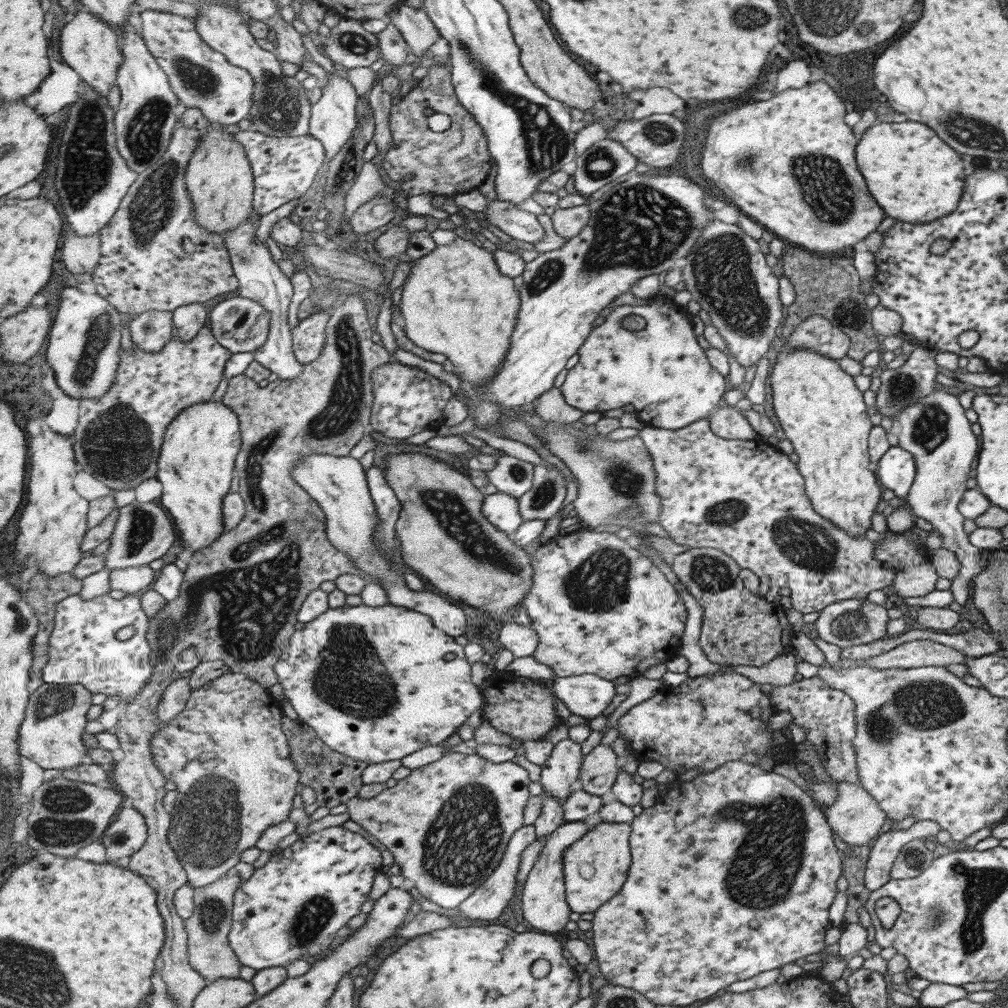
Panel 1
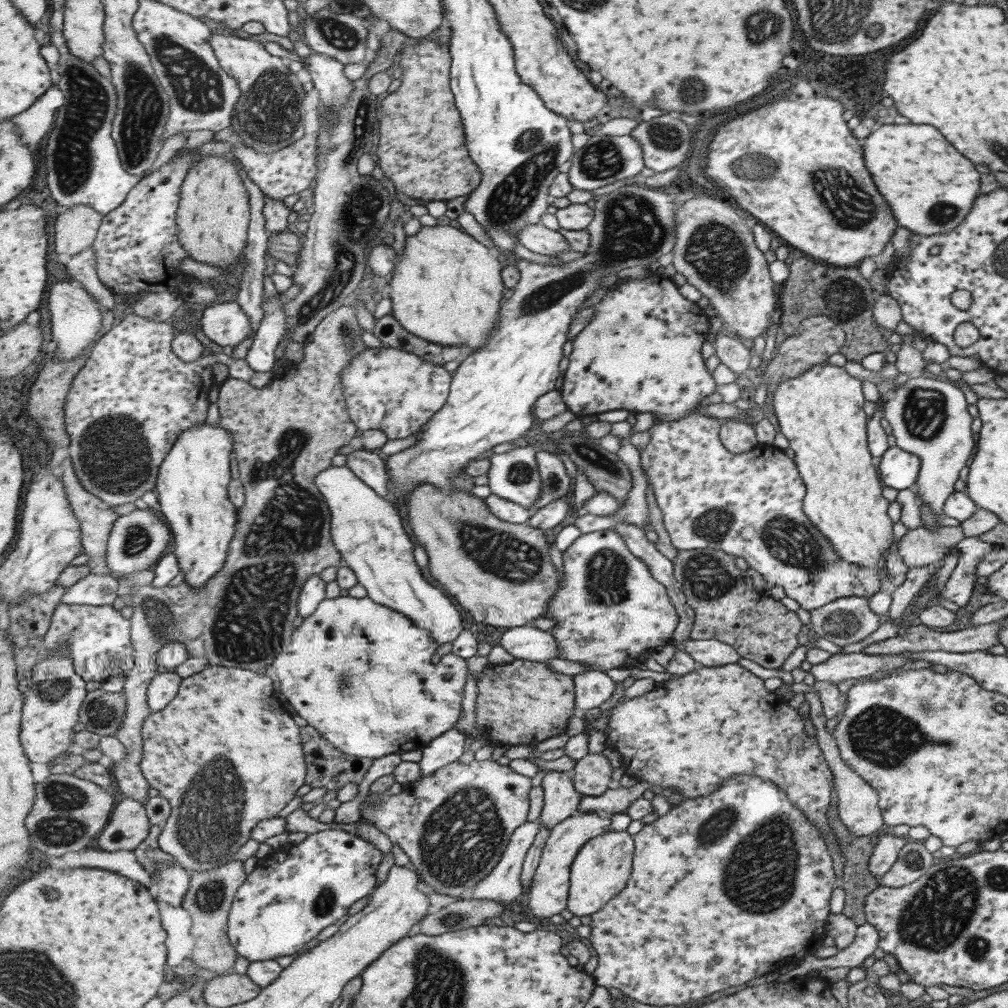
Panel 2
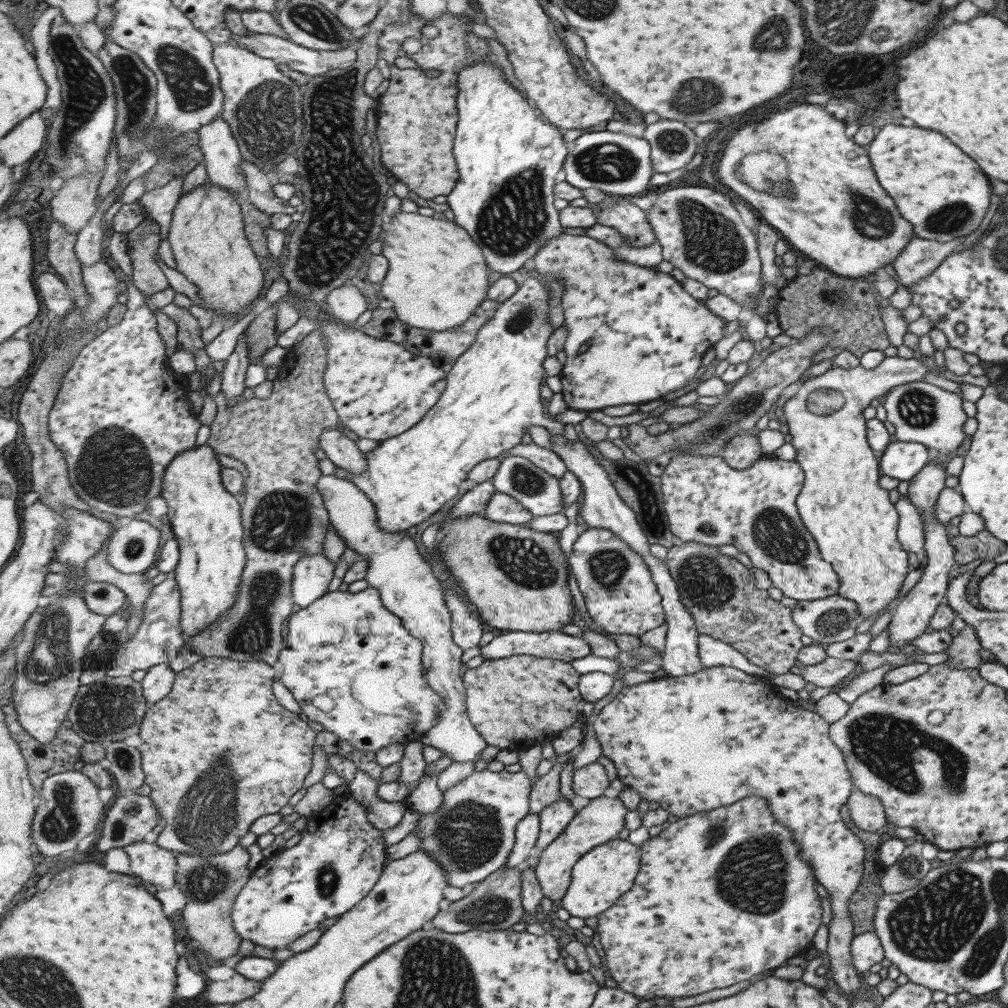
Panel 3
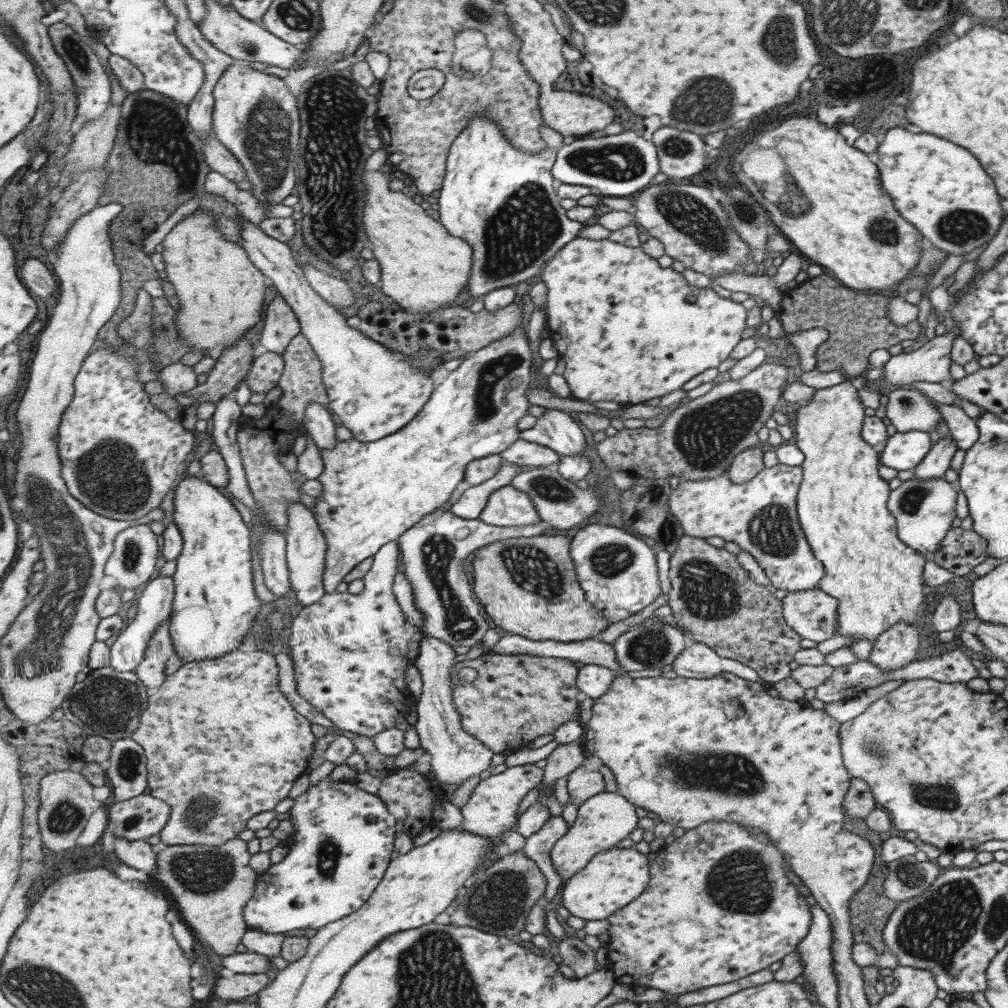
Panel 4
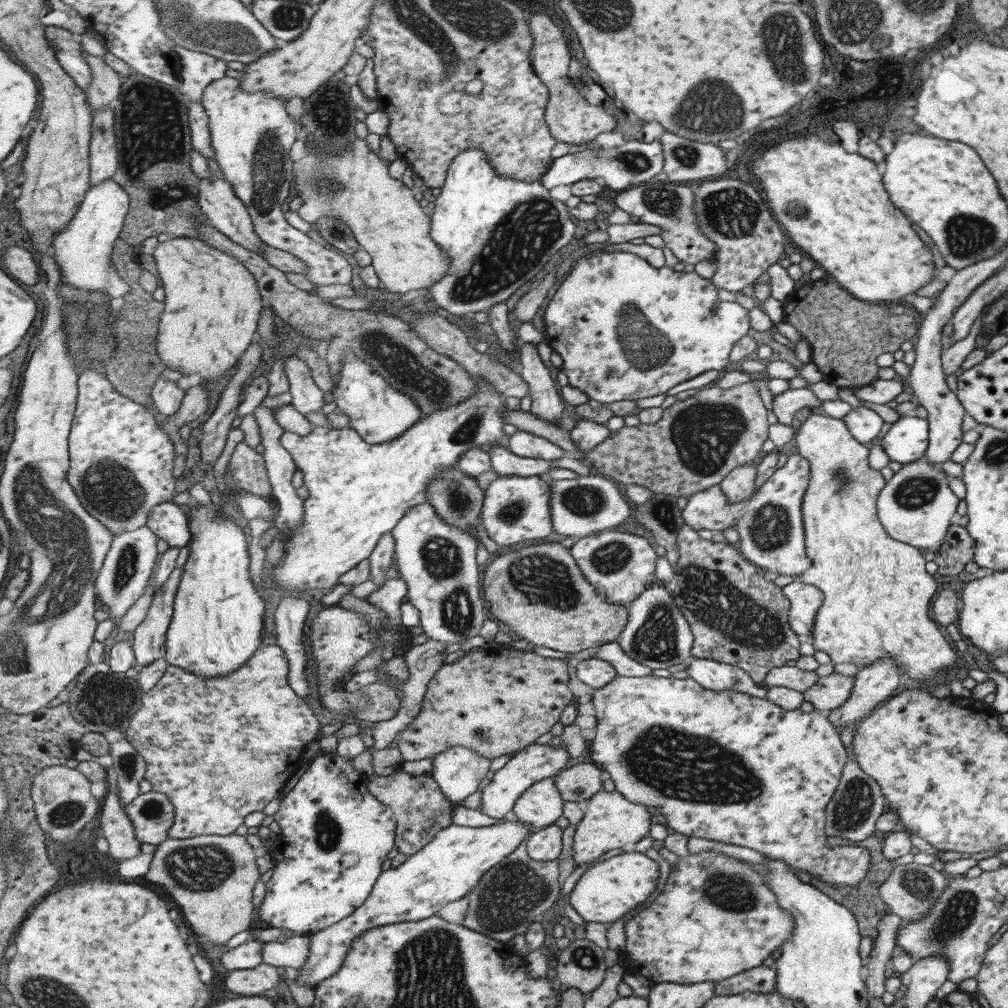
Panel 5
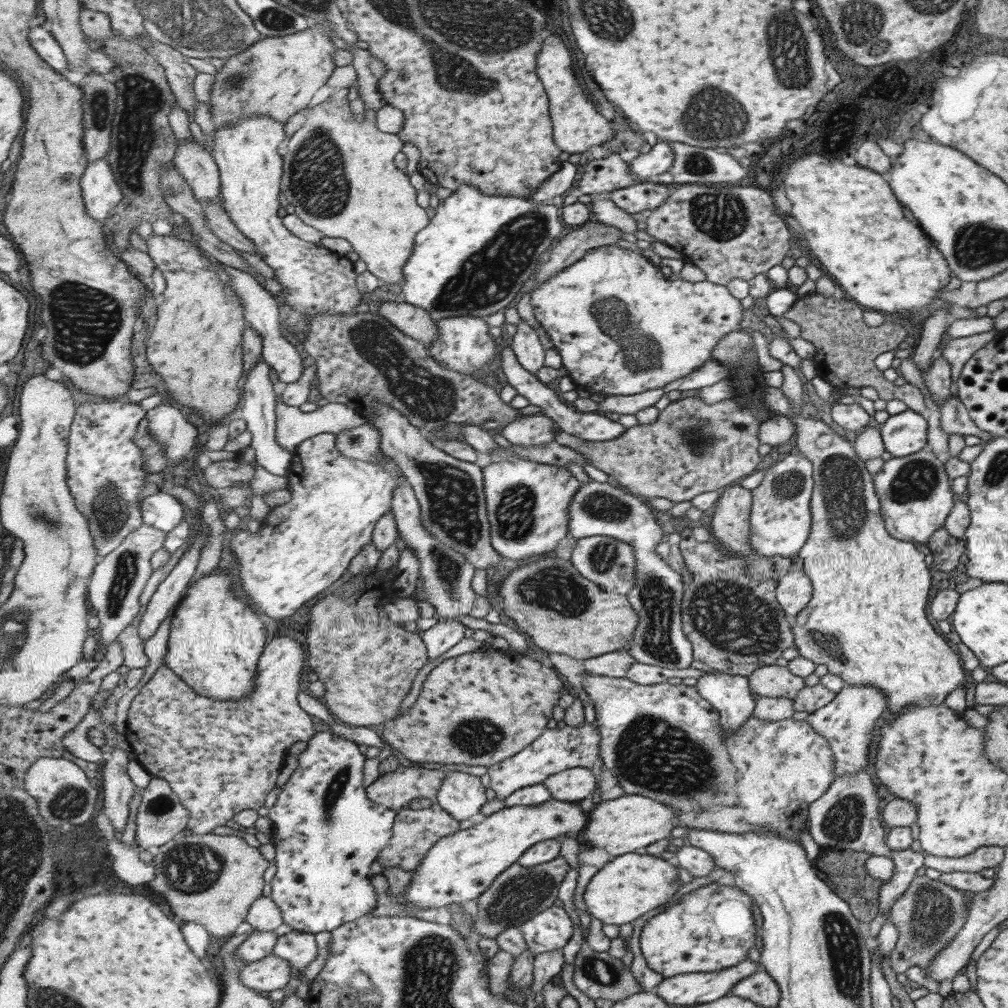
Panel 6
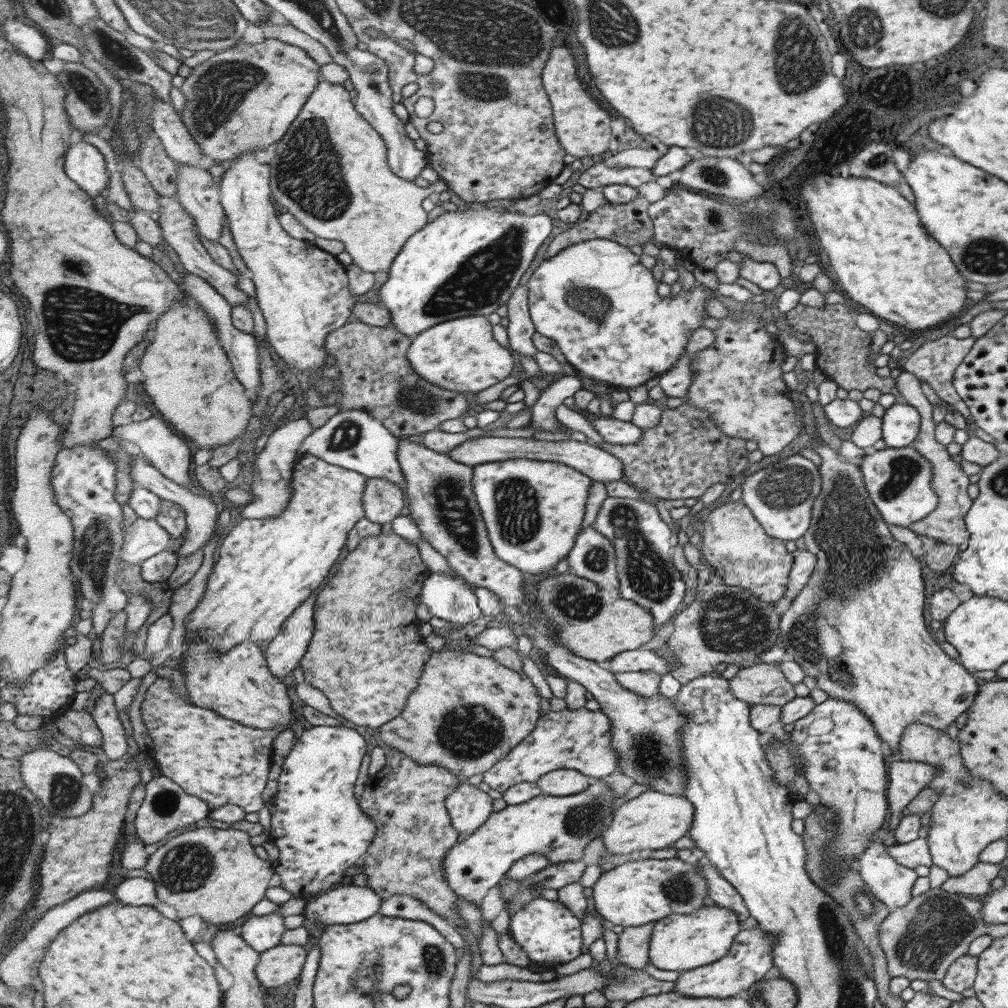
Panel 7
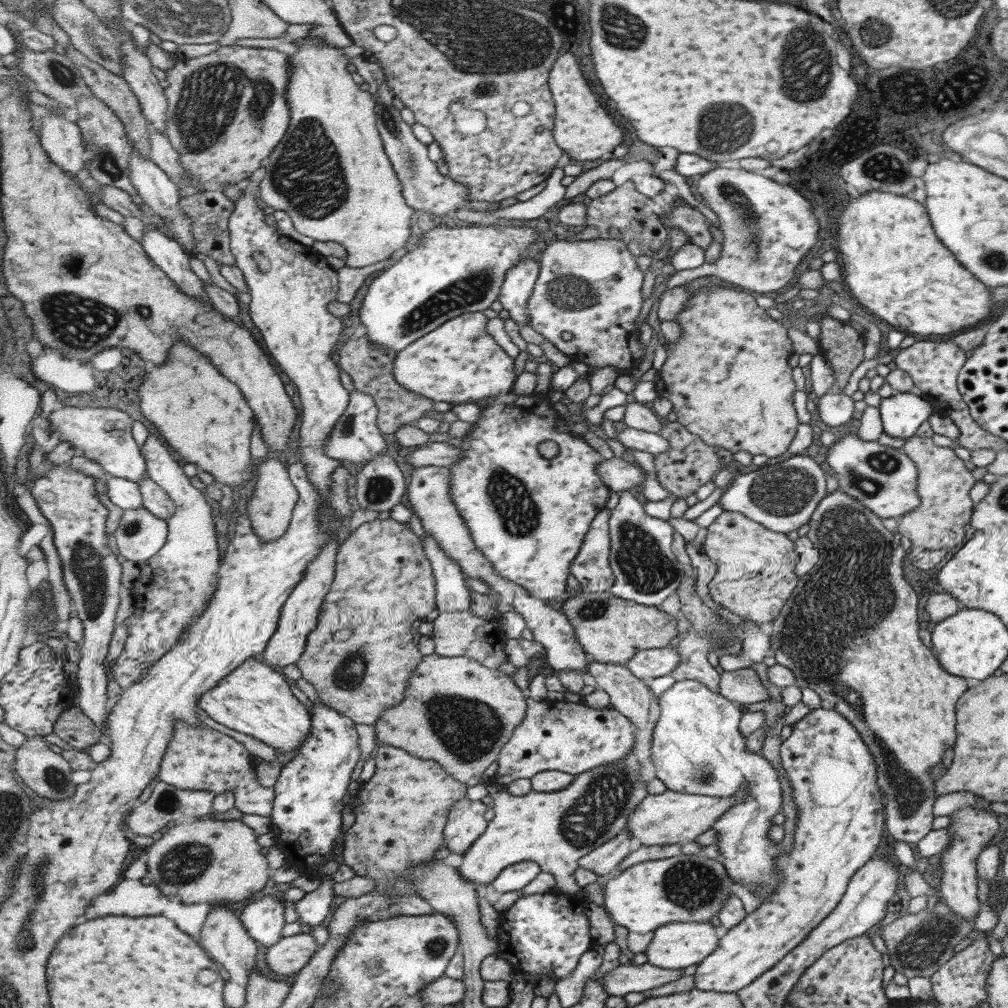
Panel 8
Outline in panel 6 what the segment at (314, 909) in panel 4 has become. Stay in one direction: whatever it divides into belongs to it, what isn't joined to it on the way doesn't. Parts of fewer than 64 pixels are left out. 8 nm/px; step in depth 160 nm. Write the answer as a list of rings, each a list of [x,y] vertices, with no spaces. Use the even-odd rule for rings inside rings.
[[[333,729],[316,732],[316,735],[308,742],[307,750],[299,756],[298,769],[290,776],[285,786],[281,788],[276,803],[270,808],[268,818],[272,821],[273,831],[271,842],[276,848],[275,864],[276,874],[272,880],[272,895],[270,896],[281,908],[284,914],[284,922],[290,924],[294,930],[304,933],[317,934],[325,931],[332,932],[347,923],[358,921],[360,918],[370,916],[379,904],[379,895],[372,882],[371,866],[378,860],[378,854],[389,844],[394,833],[394,824],[397,813],[387,806],[373,802],[366,793],[363,786],[363,770],[367,762],[363,752],[359,750],[359,745],[348,738],[342,737]]]

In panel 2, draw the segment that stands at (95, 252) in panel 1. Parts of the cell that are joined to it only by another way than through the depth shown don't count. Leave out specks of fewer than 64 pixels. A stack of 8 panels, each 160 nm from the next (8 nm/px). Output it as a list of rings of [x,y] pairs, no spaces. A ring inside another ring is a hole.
[[[89,205],[60,209],[54,225],[56,252],[64,264],[71,256],[93,246],[104,219],[102,212]]]

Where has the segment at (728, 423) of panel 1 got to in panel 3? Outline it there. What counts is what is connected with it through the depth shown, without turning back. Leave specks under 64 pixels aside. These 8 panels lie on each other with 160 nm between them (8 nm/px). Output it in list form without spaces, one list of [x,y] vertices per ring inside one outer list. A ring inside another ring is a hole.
[[[738,434],[726,442],[721,457],[725,459],[727,466],[743,470],[750,468],[762,456],[762,451],[760,442],[753,435]]]

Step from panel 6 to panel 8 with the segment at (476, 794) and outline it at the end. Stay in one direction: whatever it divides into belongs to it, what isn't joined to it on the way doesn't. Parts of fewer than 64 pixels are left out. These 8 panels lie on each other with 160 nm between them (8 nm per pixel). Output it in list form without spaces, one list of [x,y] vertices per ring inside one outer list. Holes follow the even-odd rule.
[[[464,798],[451,809],[444,834],[445,853],[450,851],[463,856],[470,850],[490,824],[487,820],[489,807],[481,801]]]

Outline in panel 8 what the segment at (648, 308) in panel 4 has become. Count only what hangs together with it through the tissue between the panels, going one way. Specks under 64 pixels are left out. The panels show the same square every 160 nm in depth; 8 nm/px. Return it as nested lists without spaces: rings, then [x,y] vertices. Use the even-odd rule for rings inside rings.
[[[616,239],[555,241],[542,251],[540,276],[528,300],[531,327],[548,339],[571,360],[600,368],[613,366],[617,372],[631,372],[643,362],[647,350],[639,340],[639,327],[635,324],[643,308],[643,282],[645,274],[637,266],[627,244]]]

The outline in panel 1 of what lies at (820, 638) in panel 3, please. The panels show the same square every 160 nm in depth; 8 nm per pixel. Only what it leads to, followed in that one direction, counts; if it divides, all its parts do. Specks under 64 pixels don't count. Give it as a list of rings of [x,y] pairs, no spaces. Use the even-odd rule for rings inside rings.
[[[845,599],[825,606],[819,612],[817,620],[813,622],[817,631],[817,636],[829,644],[842,649],[853,646],[869,644],[870,642],[889,637],[886,633],[888,617],[885,608],[878,604],[863,599]]]

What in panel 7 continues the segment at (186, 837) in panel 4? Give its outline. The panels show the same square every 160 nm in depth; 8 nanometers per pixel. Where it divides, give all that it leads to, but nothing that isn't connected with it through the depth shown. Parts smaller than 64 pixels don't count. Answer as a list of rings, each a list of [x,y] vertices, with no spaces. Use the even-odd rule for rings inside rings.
[[[315,589],[295,614],[287,618],[282,632],[266,643],[268,665],[280,679],[291,676],[308,654],[316,629],[315,607],[319,595]],[[157,677],[145,692],[145,699],[139,710],[148,734],[153,739],[156,751],[154,762],[159,772],[179,783],[189,794],[208,802],[211,811],[224,804],[236,804],[247,813],[263,810],[265,805],[269,805],[263,795],[269,782],[273,743],[279,734],[290,726],[278,726],[273,730],[245,726],[217,714],[214,710],[193,704],[189,697],[187,701],[183,700],[176,690],[177,685],[173,685],[169,678]]]

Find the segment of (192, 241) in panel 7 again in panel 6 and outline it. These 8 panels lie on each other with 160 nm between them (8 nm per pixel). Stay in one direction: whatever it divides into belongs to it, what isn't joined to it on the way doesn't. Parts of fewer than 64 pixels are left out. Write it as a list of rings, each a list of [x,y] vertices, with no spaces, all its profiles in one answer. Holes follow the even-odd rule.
[[[222,264],[222,266],[226,268],[226,271],[231,275],[231,279],[233,279],[232,288],[234,288],[234,291],[241,297],[248,324],[254,329],[257,329],[263,337],[263,358],[265,358],[271,368],[276,372],[277,378],[280,381],[285,383],[297,382],[297,380],[303,376],[303,358],[301,358],[301,352],[297,350],[299,346],[293,346],[293,344],[283,336],[280,310],[276,297],[268,291],[265,291],[251,274],[245,274],[245,271],[230,267],[226,264]]]

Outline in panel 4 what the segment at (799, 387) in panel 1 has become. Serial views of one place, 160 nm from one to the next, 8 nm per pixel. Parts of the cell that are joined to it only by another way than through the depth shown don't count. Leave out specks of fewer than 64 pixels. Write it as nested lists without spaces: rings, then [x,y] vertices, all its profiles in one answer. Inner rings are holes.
[[[955,325],[951,330],[940,336],[934,336],[931,340],[925,342],[920,348],[912,350],[909,353],[900,353],[899,355],[890,356],[889,360],[883,367],[883,379],[875,382],[866,381],[863,384],[863,390],[869,387],[881,389],[883,386],[909,386],[913,381],[923,382],[938,382],[940,384],[949,385],[953,383],[948,368],[950,367],[950,348],[953,344],[953,339],[960,336],[960,328]],[[845,380],[839,384],[823,389],[814,389],[813,396],[807,403],[801,404],[801,407],[797,409],[795,424],[793,430],[795,430],[794,445],[803,453],[804,459],[800,464],[802,468],[802,479],[799,484],[796,493],[796,516],[800,529],[803,531],[807,545],[813,554],[813,557],[820,560],[823,565],[823,576],[818,580],[816,586],[819,590],[825,592],[825,594],[831,595],[837,601],[837,625],[835,632],[839,636],[848,636],[852,642],[859,642],[859,640],[868,640],[874,642],[874,640],[890,626],[895,623],[905,623],[905,625],[918,625],[922,626],[921,613],[925,612],[925,606],[927,606],[926,595],[923,594],[923,578],[921,572],[923,572],[923,558],[917,554],[915,550],[908,548],[905,544],[902,544],[897,539],[896,523],[891,513],[887,511],[887,500],[889,498],[888,482],[881,479],[878,474],[879,458],[877,449],[867,444],[860,437],[860,426],[862,423],[863,409],[865,408],[859,399],[857,399],[857,389],[855,389],[849,380]]]

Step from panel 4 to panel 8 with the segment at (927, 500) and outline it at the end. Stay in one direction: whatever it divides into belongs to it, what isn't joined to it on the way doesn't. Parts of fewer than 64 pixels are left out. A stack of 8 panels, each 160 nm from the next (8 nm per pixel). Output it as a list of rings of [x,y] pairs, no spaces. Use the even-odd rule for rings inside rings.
[[[849,432],[826,449],[825,460],[838,480],[838,490],[855,498],[874,516],[896,519],[919,506],[916,466],[901,449],[864,441]]]

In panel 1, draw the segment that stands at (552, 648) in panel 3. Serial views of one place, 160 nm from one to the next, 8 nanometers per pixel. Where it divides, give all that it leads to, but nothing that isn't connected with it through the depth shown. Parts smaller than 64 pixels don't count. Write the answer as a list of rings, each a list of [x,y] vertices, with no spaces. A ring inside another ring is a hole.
[[[509,621],[503,624],[499,635],[503,648],[512,652],[515,658],[531,656],[540,643],[540,636],[533,627]]]

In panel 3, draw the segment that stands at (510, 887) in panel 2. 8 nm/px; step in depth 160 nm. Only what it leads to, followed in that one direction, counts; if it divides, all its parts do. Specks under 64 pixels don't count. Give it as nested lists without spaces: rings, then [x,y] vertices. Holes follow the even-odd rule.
[[[529,813],[523,818],[516,829],[514,852],[511,853],[510,860],[505,867],[512,869],[513,867],[523,868],[525,866],[525,860],[536,852],[535,842],[539,838],[539,830],[541,830],[540,814]]]

